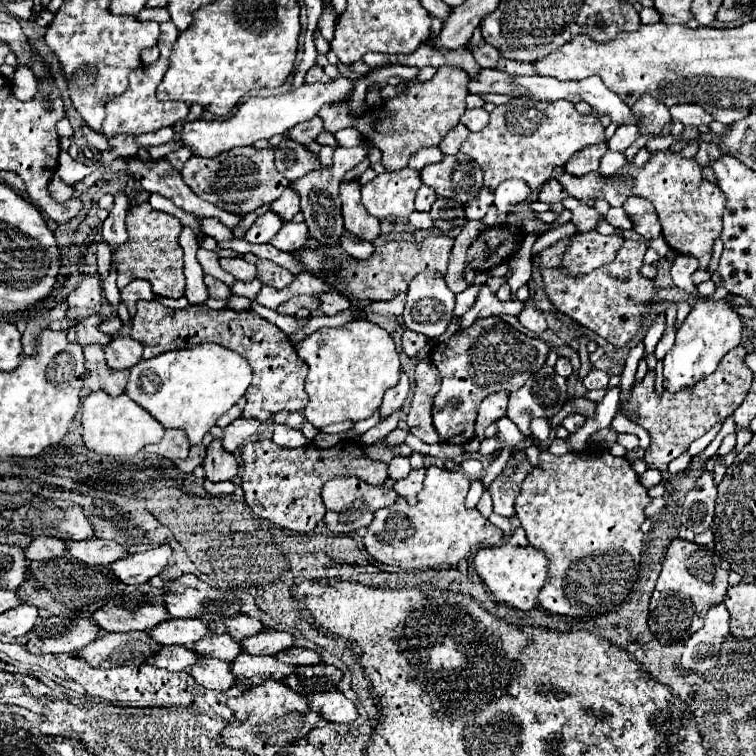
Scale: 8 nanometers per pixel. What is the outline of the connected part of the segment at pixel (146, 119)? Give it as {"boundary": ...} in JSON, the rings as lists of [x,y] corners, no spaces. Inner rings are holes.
{"boundary":[[[169,20],[169,22],[163,22],[161,24],[161,36],[159,36],[159,50],[161,50],[161,56],[155,64],[151,66],[141,66],[137,70],[131,72],[129,76],[129,88],[127,92],[123,92],[121,96],[109,100],[105,104],[105,120],[103,120],[103,128],[101,132],[111,138],[111,136],[119,136],[119,134],[133,134],[133,136],[139,136],[139,134],[145,134],[145,132],[157,132],[161,128],[167,128],[167,126],[173,126],[175,122],[183,120],[189,112],[189,104],[185,102],[159,102],[155,98],[155,92],[157,92],[157,86],[163,78],[163,74],[167,72],[167,66],[169,66],[169,52],[177,40],[177,26]]]}

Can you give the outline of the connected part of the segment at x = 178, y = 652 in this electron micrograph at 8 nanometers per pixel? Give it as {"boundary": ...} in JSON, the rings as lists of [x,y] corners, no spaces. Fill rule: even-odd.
{"boundary":[[[165,646],[155,656],[155,666],[177,672],[177,670],[189,670],[197,660],[199,660],[199,654],[185,646]]]}

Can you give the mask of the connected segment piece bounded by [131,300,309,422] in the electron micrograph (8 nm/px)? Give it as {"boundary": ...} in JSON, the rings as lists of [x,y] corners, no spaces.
{"boundary":[[[139,300],[137,312],[131,318],[131,336],[143,342],[145,346],[143,358],[153,358],[161,352],[173,348],[187,348],[189,344],[199,342],[217,342],[245,356],[253,370],[253,382],[245,392],[247,404],[243,408],[243,418],[257,418],[265,422],[267,418],[281,410],[299,412],[307,404],[307,392],[303,390],[303,382],[309,366],[301,362],[287,334],[283,334],[265,318],[257,316],[253,310],[249,312],[235,312],[231,308],[209,310],[205,304],[187,306],[183,310],[171,310],[157,300]]]}

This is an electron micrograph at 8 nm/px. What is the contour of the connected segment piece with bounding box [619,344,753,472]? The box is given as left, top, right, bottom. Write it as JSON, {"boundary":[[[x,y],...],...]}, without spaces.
{"boundary":[[[739,344],[719,362],[717,370],[711,376],[679,392],[663,390],[661,394],[657,394],[653,386],[655,370],[647,370],[643,380],[633,382],[629,400],[619,404],[619,412],[625,414],[627,418],[639,414],[637,424],[649,432],[651,444],[645,450],[645,458],[643,458],[647,468],[657,468],[665,472],[669,462],[679,454],[683,454],[693,440],[701,438],[715,422],[723,422],[727,414],[735,412],[735,408],[745,400],[753,382],[753,372],[745,364],[745,356],[747,356],[747,348]]]}

